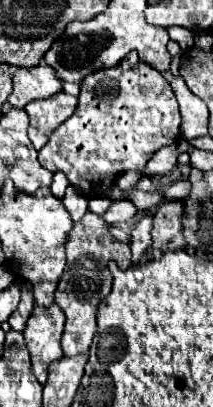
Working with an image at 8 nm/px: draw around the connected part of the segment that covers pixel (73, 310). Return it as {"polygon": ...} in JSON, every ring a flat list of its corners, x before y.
{"polygon":[[87,212,79,222,73,224,73,230,67,236,67,266,59,280,55,302,63,308,67,322,65,332,61,338,61,348,65,356,87,354,93,334,97,332,97,308,99,302,109,294,111,288,111,272,107,270,107,260,115,260,121,268,129,268,131,262,131,248,129,244,117,242,105,228,105,220,93,212]]}

